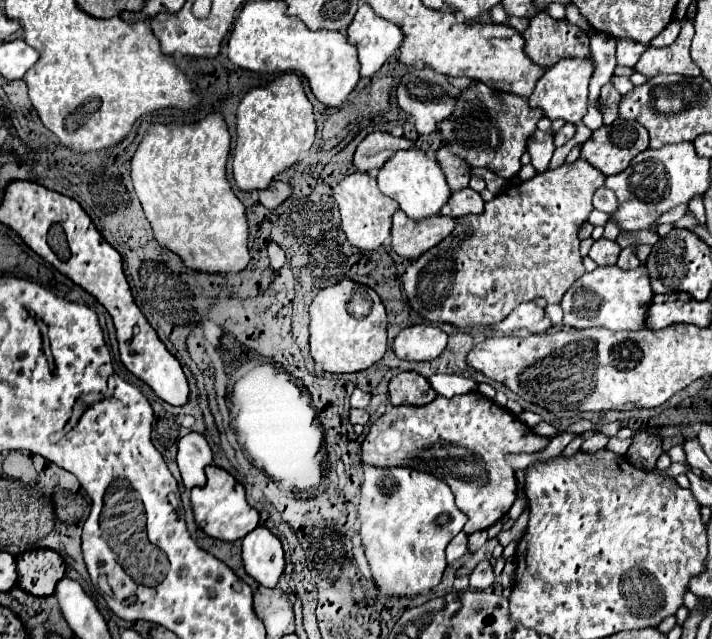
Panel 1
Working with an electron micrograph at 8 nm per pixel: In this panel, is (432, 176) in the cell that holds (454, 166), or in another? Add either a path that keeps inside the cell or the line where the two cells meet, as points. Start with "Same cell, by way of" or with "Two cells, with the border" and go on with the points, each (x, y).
Two cells, with the border (434, 156), (452, 192)

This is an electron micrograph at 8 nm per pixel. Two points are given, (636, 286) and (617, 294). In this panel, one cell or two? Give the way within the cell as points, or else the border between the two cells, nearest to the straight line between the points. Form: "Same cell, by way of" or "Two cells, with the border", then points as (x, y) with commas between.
Same cell, by way of (615, 292)

